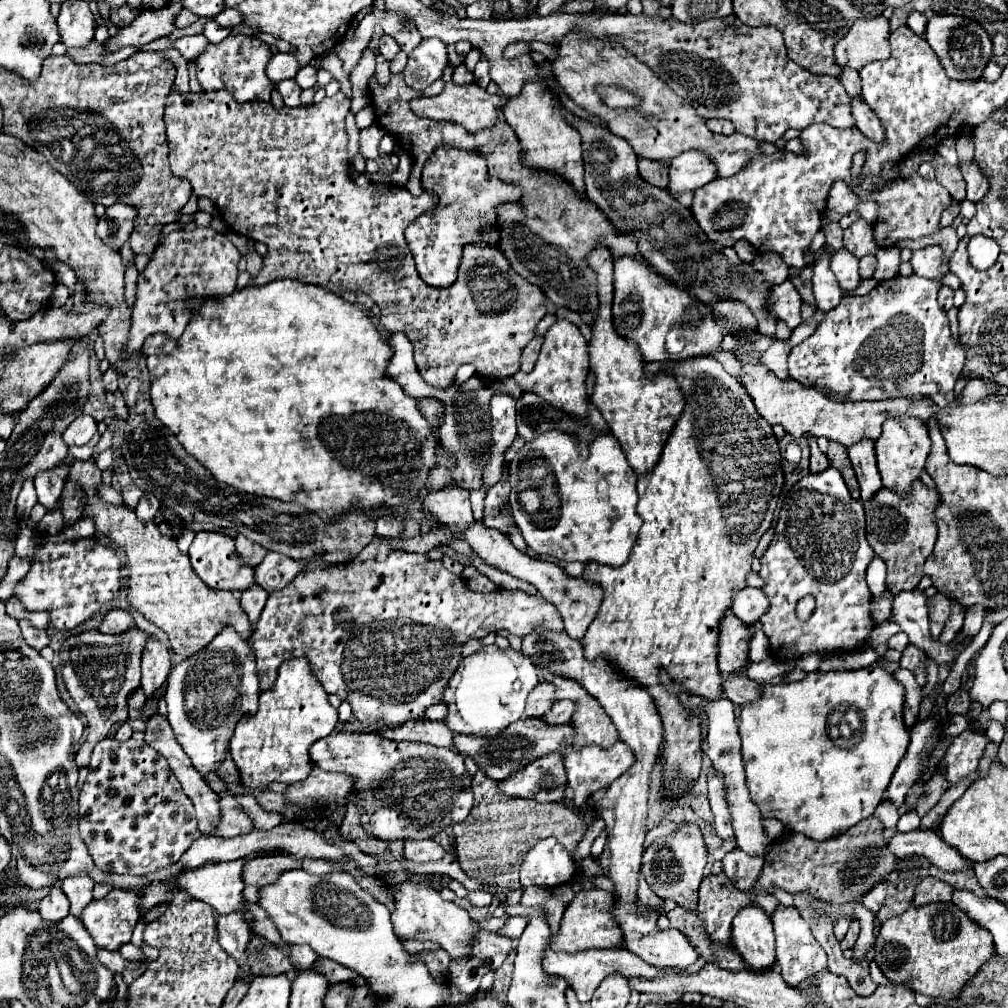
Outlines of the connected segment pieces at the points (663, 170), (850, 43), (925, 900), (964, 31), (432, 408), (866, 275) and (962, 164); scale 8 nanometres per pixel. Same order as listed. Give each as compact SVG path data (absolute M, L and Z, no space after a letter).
M639 159L639 175L645 177L645 181L647 181L649 185L655 185L655 187L661 187L661 189L667 189L667 185L669 185L667 167L663 167L663 165L657 163L657 161Z
M873 17L869 21L855 21L853 29L837 43L835 57L837 65L851 67L851 69L863 69L867 63L889 59L891 47L889 47L889 19L885 17Z
M925 877L917 887L913 895L913 905L923 907L929 903L939 903L939 901L951 901L953 897L953 887L939 881L937 877Z
M933 15L933 19L929 19L925 39L937 53L947 77L955 81L979 81L983 77L983 69L991 61L991 37L973 19L957 15Z
M419 399L419 409L423 417L433 425L433 431L437 431L437 421L441 419L441 401L437 399Z
M867 255L867 257L863 257L861 263L859 263L861 277L863 277L863 279L871 279L873 273L875 273L875 267L877 267L877 259L875 259L875 255Z
M959 161L959 169L967 183L967 199L973 203L981 201L989 191L989 179L981 173L977 161Z

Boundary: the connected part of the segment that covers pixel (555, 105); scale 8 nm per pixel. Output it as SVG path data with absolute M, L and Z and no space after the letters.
M527 83L523 85L517 97L509 97L503 107L505 121L515 131L521 147L523 147L523 161L533 169L555 171L565 177L579 193L583 193L583 151L581 151L581 137L577 129L573 129L559 107L559 101L549 93L541 83Z

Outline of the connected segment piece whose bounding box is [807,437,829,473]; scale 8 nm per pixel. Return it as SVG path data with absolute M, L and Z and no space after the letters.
M807 437L809 445L811 445L811 473L821 473L829 467L829 459L819 451L817 447L817 439L815 437Z

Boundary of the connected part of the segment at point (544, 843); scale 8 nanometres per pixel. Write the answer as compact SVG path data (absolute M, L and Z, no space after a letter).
M541 839L521 863L523 887L559 887L567 883L575 873L575 861L569 851L555 839Z

